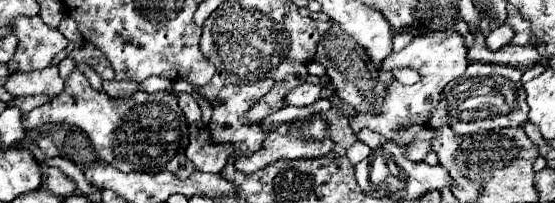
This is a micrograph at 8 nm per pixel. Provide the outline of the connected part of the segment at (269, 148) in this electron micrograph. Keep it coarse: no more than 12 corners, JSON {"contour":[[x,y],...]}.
{"contour":[[319,113],[295,121],[285,135],[271,131],[251,157],[237,157],[251,175],[279,159],[331,153],[329,121]]}

